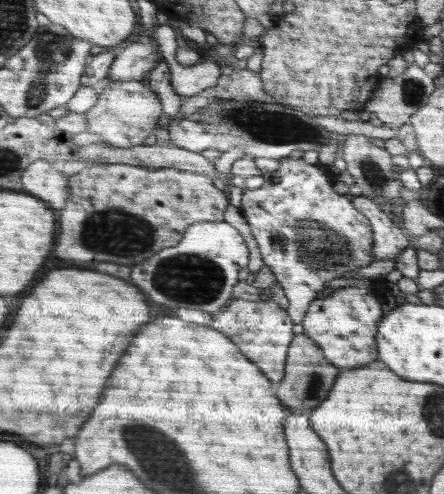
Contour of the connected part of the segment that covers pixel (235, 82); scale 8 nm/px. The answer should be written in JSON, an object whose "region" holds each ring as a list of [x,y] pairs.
{"region":[[[245,68],[234,70],[230,75],[220,74],[214,88],[204,89],[198,95],[187,99],[187,103],[184,103],[180,109],[180,115],[182,117],[190,116],[214,101],[228,100],[239,95],[260,102],[274,103],[276,101],[264,92],[264,85],[259,74]]]}

